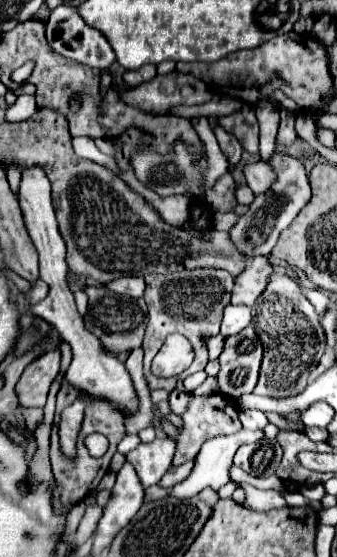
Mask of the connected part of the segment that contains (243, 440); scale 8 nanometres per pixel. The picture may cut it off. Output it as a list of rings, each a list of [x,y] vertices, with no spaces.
[[[246,429],[234,435],[208,439],[202,445],[200,453],[196,455],[192,473],[182,483],[174,485],[168,495],[176,499],[190,499],[196,497],[206,487],[218,491],[222,485],[230,481],[230,467],[236,449],[240,445],[254,443],[258,439],[262,439],[262,431],[246,431]]]

